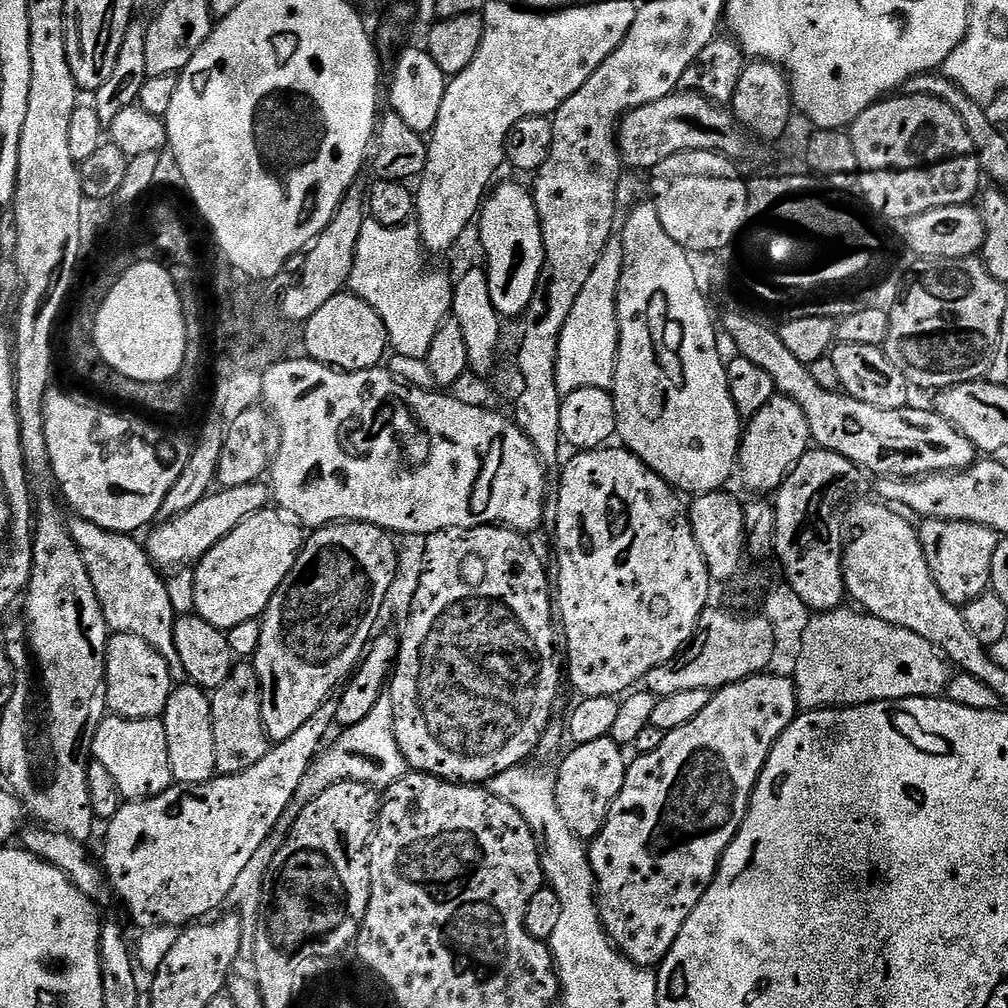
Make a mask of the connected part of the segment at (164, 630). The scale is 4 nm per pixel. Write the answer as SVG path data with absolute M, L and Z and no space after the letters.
M72 518L66 525L78 554L82 556L82 562L86 564L94 594L98 594L98 602L109 629L113 633L121 632L142 638L142 642L149 644L167 662L173 681L183 681L185 675L182 662L174 650L174 626L178 614L174 606L170 606L165 577L148 557L145 545L141 541L139 544L135 535L107 532L89 520Z

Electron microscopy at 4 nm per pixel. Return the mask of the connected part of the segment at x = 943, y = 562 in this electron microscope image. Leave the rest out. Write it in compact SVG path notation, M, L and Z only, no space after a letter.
M929 520L919 525L918 539L926 562L932 571L938 590L950 603L963 606L989 591L992 582L992 563L998 543L997 533L981 524L961 520Z

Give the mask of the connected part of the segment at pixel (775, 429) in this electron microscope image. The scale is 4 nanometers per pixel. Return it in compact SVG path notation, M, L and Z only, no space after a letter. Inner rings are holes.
M773 398L756 416L747 421L740 437L738 457L738 480L752 491L752 494L775 493L793 466L810 451L812 435L806 416L793 400Z

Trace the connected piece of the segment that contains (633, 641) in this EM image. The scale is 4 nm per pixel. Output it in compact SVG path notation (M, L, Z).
M605 446L595 450L580 450L560 472L560 489L556 492L556 576L554 572L554 604L558 609L558 624L564 627L562 644L568 647L566 680L581 693L581 697L619 697L635 689L650 670L670 662L687 645L696 633L698 618L709 607L708 591L714 581L708 575L708 567L702 558L702 550L694 538L692 524L688 520L688 508L676 489L671 488L657 472L651 472L634 453L623 446Z

